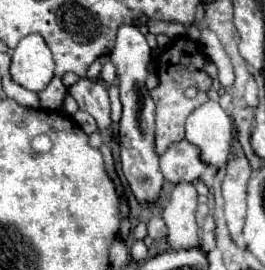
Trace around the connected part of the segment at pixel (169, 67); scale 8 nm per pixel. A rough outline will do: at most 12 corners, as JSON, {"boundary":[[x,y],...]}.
{"boundary":[[178,37],[158,59],[156,153],[208,101],[208,57]]}

